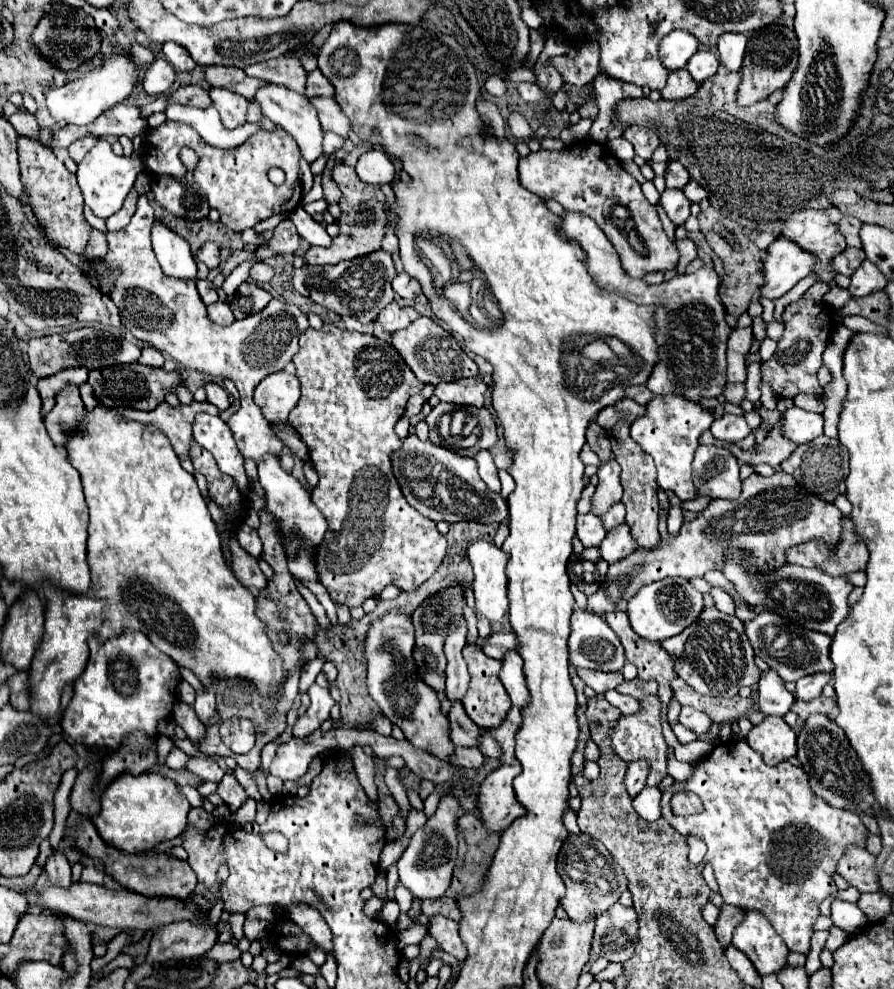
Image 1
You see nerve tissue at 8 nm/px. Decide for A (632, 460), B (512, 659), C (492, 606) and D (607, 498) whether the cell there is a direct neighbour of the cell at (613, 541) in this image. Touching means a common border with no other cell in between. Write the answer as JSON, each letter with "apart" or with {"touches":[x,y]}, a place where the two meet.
{"A":{"touches":[631,533]},"B":"apart","C":"apart","D":"apart"}

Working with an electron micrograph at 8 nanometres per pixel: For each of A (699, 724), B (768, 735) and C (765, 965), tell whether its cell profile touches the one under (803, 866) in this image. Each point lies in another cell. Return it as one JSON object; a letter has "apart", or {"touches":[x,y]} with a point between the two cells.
{"A":"apart","B":{"touches":[761,755]},"C":{"touches":[771,925]}}

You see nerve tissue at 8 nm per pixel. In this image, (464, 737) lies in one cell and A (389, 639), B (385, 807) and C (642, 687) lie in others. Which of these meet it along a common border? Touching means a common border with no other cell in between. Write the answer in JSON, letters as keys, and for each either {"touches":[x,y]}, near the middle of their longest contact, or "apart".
{"A":{"touches":[450,731]},"B":"apart","C":"apart"}

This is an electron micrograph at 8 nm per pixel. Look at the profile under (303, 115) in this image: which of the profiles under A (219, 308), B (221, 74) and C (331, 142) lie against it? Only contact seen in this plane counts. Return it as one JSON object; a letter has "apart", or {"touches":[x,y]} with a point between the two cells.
{"A":"apart","B":{"touches":[259,90]},"C":{"touches":[322,142]}}

